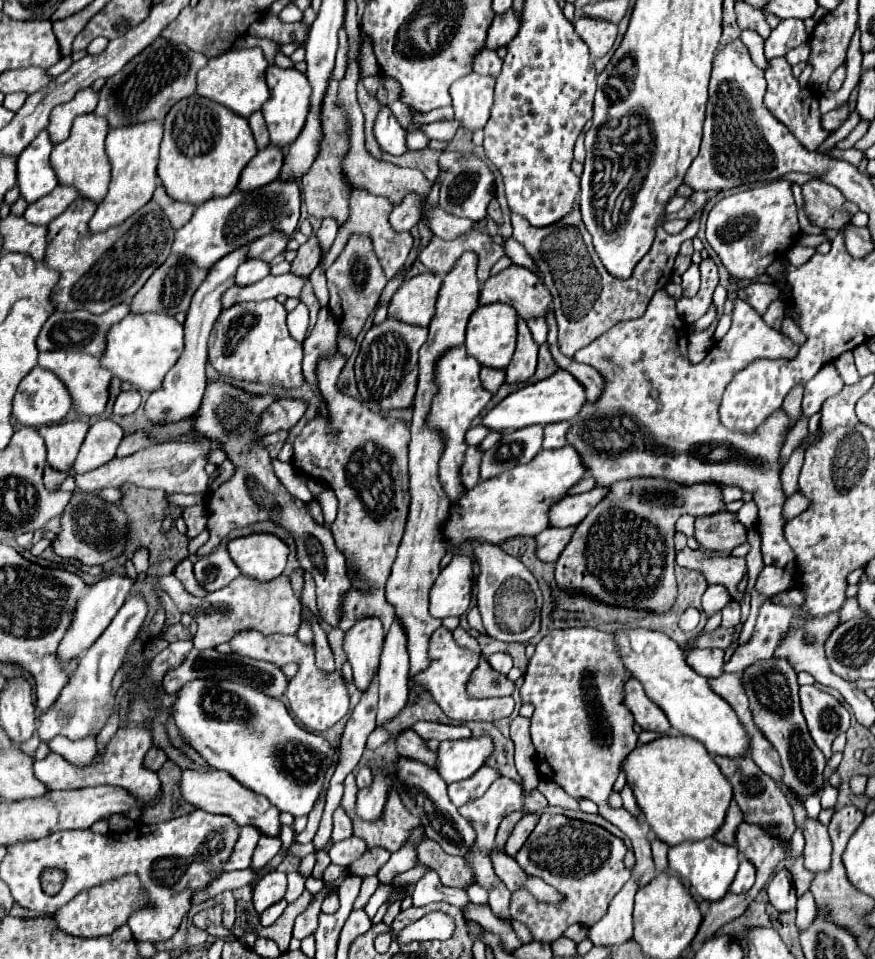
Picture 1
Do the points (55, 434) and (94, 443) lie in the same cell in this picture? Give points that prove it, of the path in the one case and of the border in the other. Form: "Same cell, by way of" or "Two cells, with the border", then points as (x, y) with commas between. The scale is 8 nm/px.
Two cells, with the border (70, 473), (80, 447), (88, 434), (90, 421)

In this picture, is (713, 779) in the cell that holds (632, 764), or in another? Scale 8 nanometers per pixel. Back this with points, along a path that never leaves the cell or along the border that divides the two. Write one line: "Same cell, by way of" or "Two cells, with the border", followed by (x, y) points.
Same cell, by way of (696, 781)

